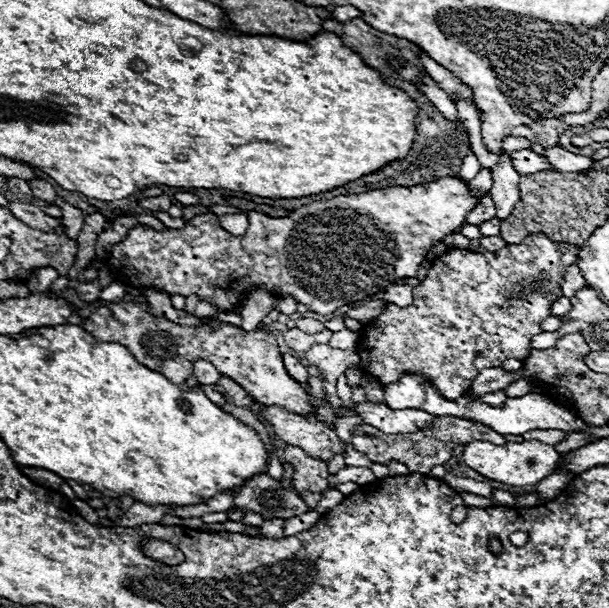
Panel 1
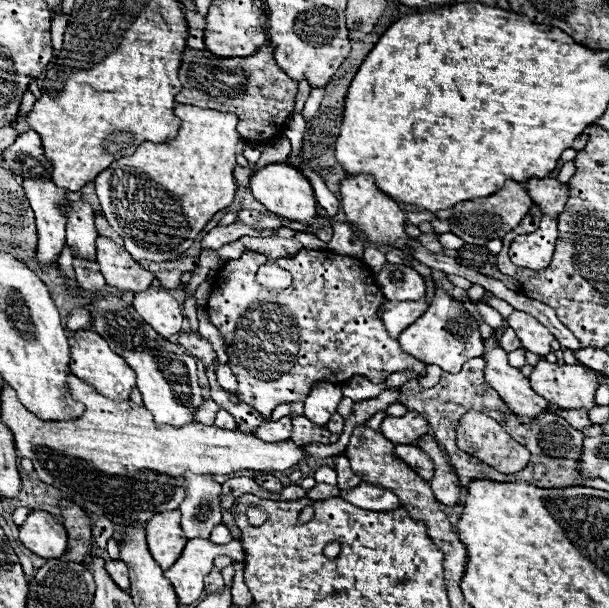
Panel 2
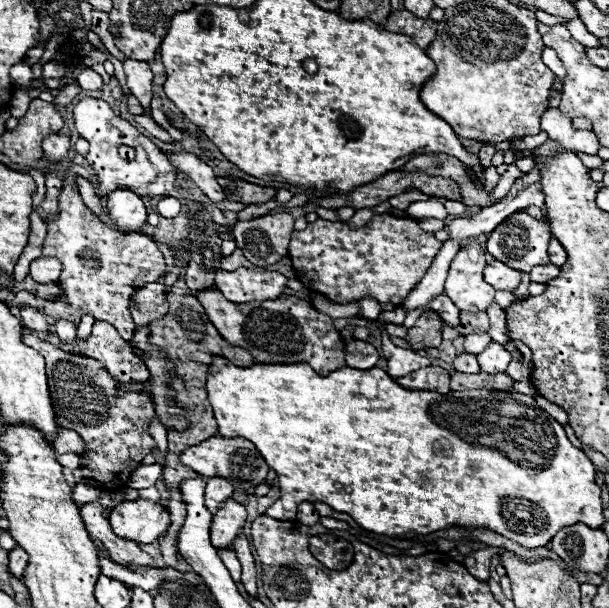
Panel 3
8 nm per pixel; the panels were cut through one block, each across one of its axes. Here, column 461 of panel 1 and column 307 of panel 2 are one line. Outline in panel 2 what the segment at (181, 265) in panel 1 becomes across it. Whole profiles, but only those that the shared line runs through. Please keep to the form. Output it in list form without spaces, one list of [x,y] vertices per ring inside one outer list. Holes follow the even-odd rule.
[[[286,162],[280,164],[268,164],[250,178],[250,188],[252,194],[258,202],[262,202],[272,214],[278,214],[290,222],[302,222],[304,226],[314,226],[318,224],[316,216],[316,198],[314,198],[314,188],[308,182],[308,178],[294,166],[288,166]]]

